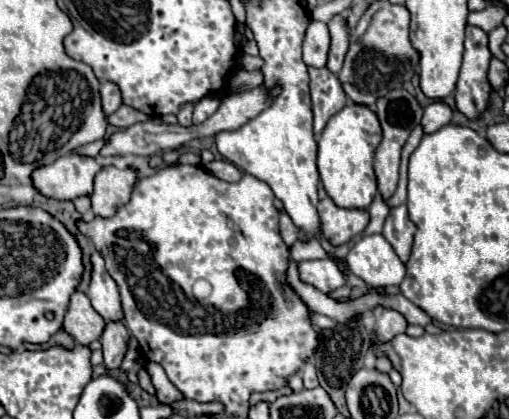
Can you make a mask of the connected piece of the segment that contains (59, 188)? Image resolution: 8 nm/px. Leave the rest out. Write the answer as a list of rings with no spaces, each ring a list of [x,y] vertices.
[[[68,154],[44,168],[36,168],[32,172],[32,184],[48,198],[74,200],[92,194],[92,180],[100,168],[94,158]]]

